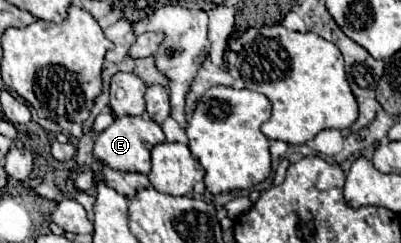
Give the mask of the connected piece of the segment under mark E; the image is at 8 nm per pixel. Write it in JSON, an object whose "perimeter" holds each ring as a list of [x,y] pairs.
{"perimeter":[[[125,115],[125,117],[117,117],[103,133],[97,135],[93,155],[97,161],[103,161],[111,169],[137,171],[147,175],[151,171],[151,149],[163,141],[165,141],[165,133],[147,115],[139,115],[139,117]]]}

